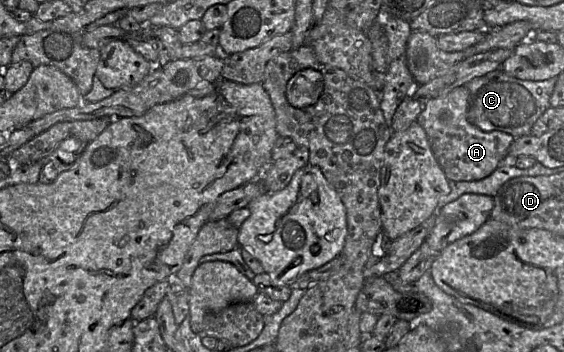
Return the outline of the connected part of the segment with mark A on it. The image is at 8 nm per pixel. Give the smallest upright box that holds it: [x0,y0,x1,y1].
[417,85,514,181]

